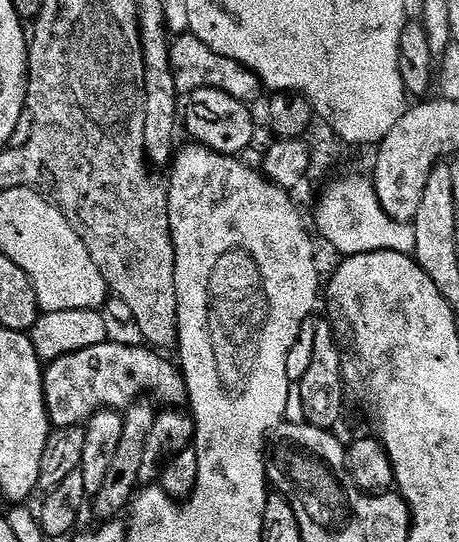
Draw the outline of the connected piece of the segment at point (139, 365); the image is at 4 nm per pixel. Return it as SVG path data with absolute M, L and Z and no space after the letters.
M107 339L96 347L68 353L49 362L44 369L44 395L51 426L63 429L82 425L102 409L125 411L143 395L149 395L162 407L181 406L187 400L181 368L166 358L169 356L138 345L117 345L113 339Z

